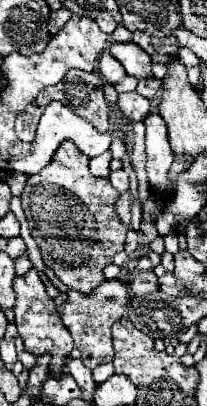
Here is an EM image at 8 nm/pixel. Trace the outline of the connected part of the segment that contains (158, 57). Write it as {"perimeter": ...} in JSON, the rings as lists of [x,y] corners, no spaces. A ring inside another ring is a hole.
{"perimeter":[[[134,31],[132,43],[142,47],[152,57],[152,75],[156,79],[164,79],[168,69],[166,65],[178,55],[178,39],[172,37],[172,43],[170,43],[170,39],[156,39],[142,31]]]}

